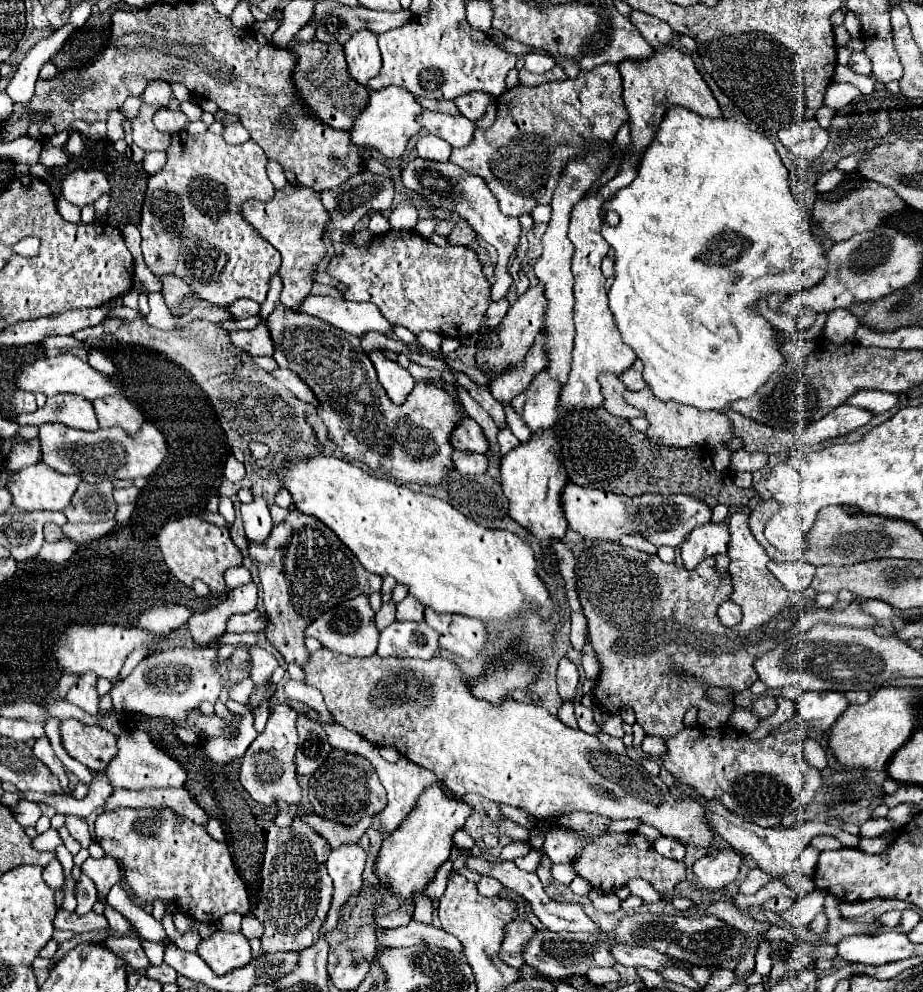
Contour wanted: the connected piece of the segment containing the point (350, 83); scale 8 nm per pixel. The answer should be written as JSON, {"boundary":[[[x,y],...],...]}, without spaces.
{"boundary":[[[314,39],[304,45],[296,45],[292,41],[290,49],[298,55],[298,63],[294,67],[296,89],[300,91],[308,107],[312,107],[312,113],[334,129],[352,127],[352,115],[360,115],[360,111],[364,111],[364,103],[368,103],[370,89],[360,87],[360,83],[356,83],[348,75],[342,45],[326,45]]]}

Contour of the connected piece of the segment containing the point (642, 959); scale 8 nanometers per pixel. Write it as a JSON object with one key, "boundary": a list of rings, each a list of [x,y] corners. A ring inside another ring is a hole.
{"boundary":[[[612,943],[610,947],[612,957],[616,959],[616,963],[624,965],[624,967],[648,967],[648,969],[662,969],[668,965],[676,965],[668,955],[658,953],[656,949],[650,947],[628,947],[626,943]]]}

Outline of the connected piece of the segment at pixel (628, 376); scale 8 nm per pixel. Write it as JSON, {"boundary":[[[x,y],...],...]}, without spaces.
{"boundary":[[[636,359],[636,363],[634,363],[626,373],[620,375],[620,381],[622,381],[628,389],[632,389],[632,391],[644,389],[646,383],[644,383],[644,377],[642,377],[642,369],[644,369],[644,365],[640,363],[640,359]]]}

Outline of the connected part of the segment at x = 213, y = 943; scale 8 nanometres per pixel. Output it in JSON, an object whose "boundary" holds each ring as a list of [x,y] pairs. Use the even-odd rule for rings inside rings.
{"boundary":[[[214,931],[210,937],[200,941],[196,953],[216,975],[226,975],[250,961],[250,945],[242,933]]]}

